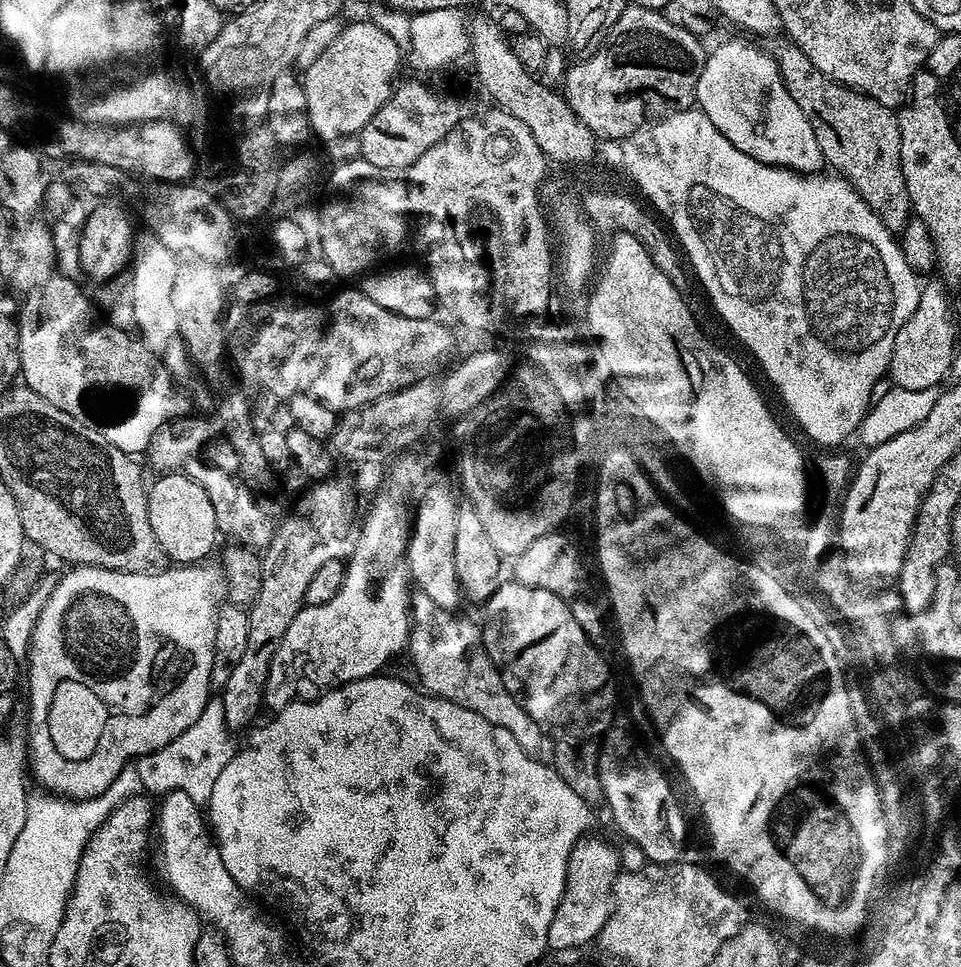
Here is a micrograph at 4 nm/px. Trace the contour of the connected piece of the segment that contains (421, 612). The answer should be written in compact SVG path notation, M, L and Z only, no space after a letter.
M419 590L410 596L410 627L406 656L412 659L425 693L453 700L458 706L474 710L486 722L510 730L514 742L529 754L539 753L544 744L545 729L526 714L526 710L506 690L496 663L484 648L484 634L479 623L455 616L455 611L438 606Z

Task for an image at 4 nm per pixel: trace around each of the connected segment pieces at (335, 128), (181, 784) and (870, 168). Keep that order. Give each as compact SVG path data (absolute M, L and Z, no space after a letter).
M369 22L341 27L338 38L326 46L326 50L303 73L302 83L306 94L306 106L313 133L321 141L338 138L339 135L358 134L374 118L374 114L392 97L396 71L402 66L402 49L378 26Z
M209 699L197 722L190 726L166 746L149 755L139 756L134 767L138 770L141 787L150 794L167 795L169 792L182 792L191 801L201 806L207 805L210 794L219 774L235 756L231 731L225 726L224 703L221 699Z
M784 42L774 59L780 65L780 76L784 79L786 90L792 95L794 102L798 102L802 114L806 114L825 161L836 167L833 169L851 184L852 189L862 197L866 206L870 206L872 213L884 223L885 228L894 234L899 233L908 223L913 211L910 194L906 190L906 178L900 165L900 122L897 113L855 88L839 84L832 77L822 74L822 70L818 70L814 62L806 58L802 49L791 42Z

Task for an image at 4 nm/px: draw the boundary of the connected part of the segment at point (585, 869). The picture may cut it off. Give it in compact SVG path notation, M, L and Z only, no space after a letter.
M592 835L581 836L568 855L558 910L554 910L554 922L550 922L549 949L565 949L565 945L591 940L612 911L612 887L622 871L620 856L606 841Z

